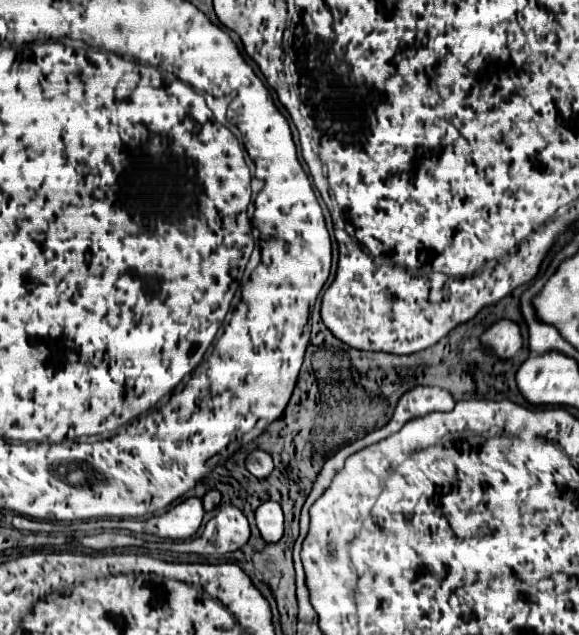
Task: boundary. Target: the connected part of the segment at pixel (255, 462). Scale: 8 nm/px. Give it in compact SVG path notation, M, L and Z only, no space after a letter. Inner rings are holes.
M261 449L251 451L245 463L247 463L249 473L253 473L253 475L259 477L259 479L269 477L271 471L273 471L273 459L271 459L271 455L265 453L265 451L261 451Z

